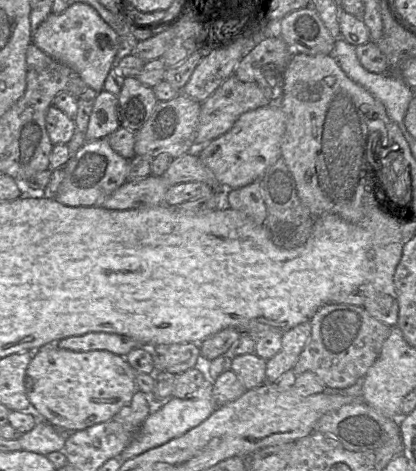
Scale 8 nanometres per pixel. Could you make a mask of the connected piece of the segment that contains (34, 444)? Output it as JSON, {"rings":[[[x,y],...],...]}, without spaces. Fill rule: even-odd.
{"rings":[[[39,420],[35,427],[19,437],[21,449],[41,455],[48,455],[51,452],[63,451],[66,442],[66,433],[56,429],[51,424]]]}

